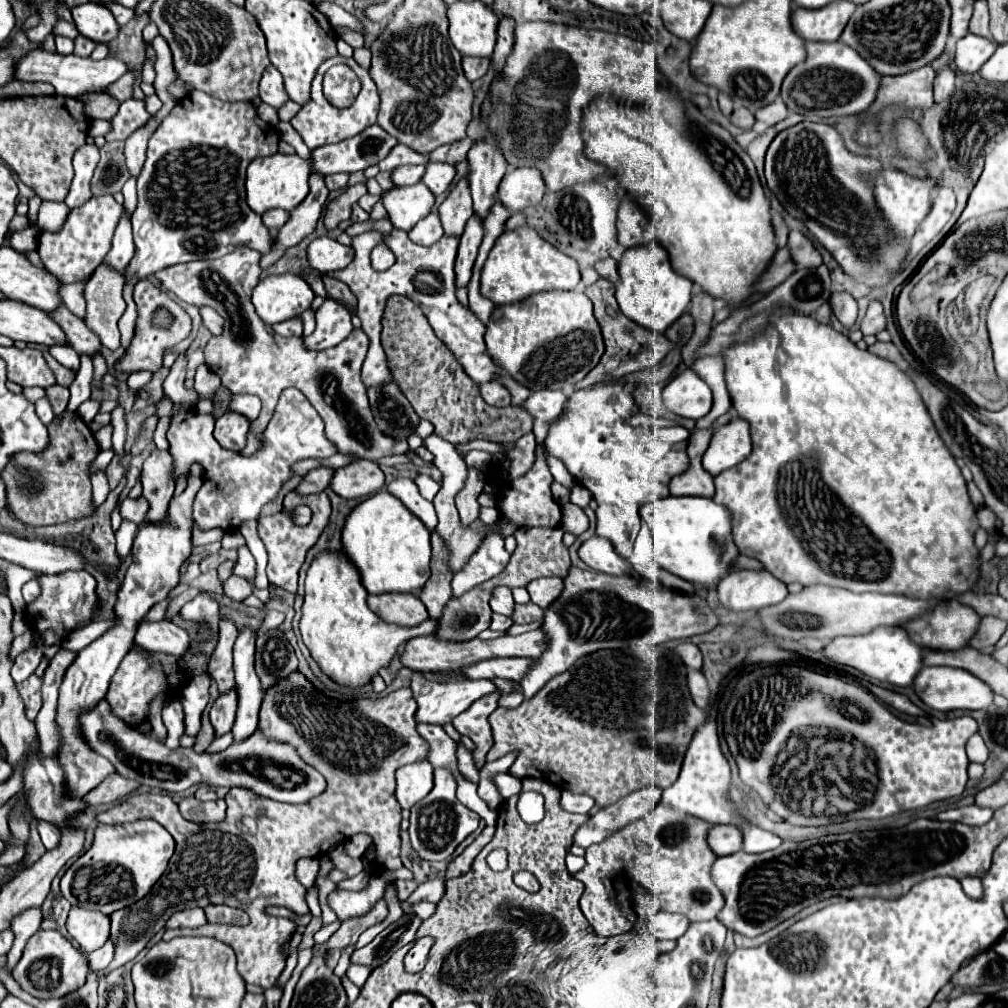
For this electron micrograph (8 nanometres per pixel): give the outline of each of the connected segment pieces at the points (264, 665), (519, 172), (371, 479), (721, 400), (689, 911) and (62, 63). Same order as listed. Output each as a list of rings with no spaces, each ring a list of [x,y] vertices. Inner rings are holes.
[[[271,629],[265,635],[257,637],[255,671],[263,683],[263,691],[269,689],[269,685],[275,685],[281,677],[287,677],[295,669],[295,649],[291,647],[281,629]]]
[[[519,167],[505,173],[497,191],[497,199],[509,211],[521,211],[529,205],[537,205],[543,199],[545,191],[547,191],[547,185],[539,169]]]
[[[365,459],[337,469],[331,481],[331,489],[345,499],[369,497],[381,491],[383,487],[385,487],[385,473],[379,469],[377,463]]]
[[[709,355],[709,357],[697,359],[691,367],[693,367],[693,371],[697,371],[697,373],[703,377],[703,381],[711,387],[711,391],[713,391],[713,403],[719,405],[719,407],[713,407],[703,419],[697,421],[697,429],[705,429],[705,427],[713,425],[713,421],[715,421],[719,415],[727,413],[729,407],[731,407],[731,399],[729,399],[729,393],[727,393],[727,389],[725,389],[725,379],[723,379],[725,365],[723,365],[721,355],[715,355],[715,357]]]
[[[657,805],[657,809],[643,817],[637,825],[639,833],[645,837],[633,837],[633,825],[613,833],[603,843],[591,845],[585,853],[585,867],[575,873],[585,885],[585,891],[579,899],[581,913],[593,927],[593,931],[601,937],[621,935],[631,929],[631,891],[629,881],[637,881],[649,893],[657,895],[661,901],[661,909],[667,913],[681,913],[691,923],[693,921],[709,921],[723,907],[723,895],[711,881],[709,869],[717,859],[715,853],[705,843],[709,823],[695,821],[695,817],[685,817],[681,813],[669,813],[665,805]]]
[[[37,47],[17,59],[13,77],[19,81],[45,81],[45,83],[51,83],[59,95],[79,97],[85,91],[103,91],[107,85],[117,81],[125,71],[127,71],[127,65],[115,57],[93,61],[77,55],[61,55],[57,51],[51,53],[51,51],[45,51],[43,47]]]

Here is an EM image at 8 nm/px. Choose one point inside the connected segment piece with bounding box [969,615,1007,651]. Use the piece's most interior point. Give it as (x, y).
(991, 628)

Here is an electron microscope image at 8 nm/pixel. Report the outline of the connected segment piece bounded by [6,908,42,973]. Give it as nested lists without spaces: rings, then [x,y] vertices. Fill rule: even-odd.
[[[40,908],[25,910],[21,915],[11,921],[11,930],[15,935],[15,940],[7,957],[7,971],[11,973],[15,965],[21,961],[21,953],[33,933],[37,933],[41,927],[42,913]]]

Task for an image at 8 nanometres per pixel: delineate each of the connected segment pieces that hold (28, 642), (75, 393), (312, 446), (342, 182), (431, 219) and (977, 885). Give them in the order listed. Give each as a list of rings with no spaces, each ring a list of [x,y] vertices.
[[[28,629],[23,635],[16,637],[11,646],[10,658],[12,661],[15,660],[16,656],[34,645],[35,632],[33,629]]]
[[[86,354],[80,356],[80,368],[75,380],[69,386],[70,399],[66,411],[76,411],[81,403],[90,399],[93,362]]]
[[[181,355],[177,363],[171,367],[163,387],[167,397],[177,403],[185,405],[185,409],[173,417],[167,429],[167,441],[171,455],[175,458],[175,477],[189,471],[189,465],[194,462],[201,463],[205,469],[203,487],[195,497],[193,519],[199,531],[209,529],[237,529],[245,521],[257,521],[261,509],[279,497],[283,485],[293,477],[293,465],[301,459],[327,459],[337,453],[337,447],[325,437],[323,419],[313,409],[309,399],[297,389],[285,389],[279,397],[275,413],[265,429],[263,445],[253,455],[241,455],[239,451],[225,449],[213,437],[215,417],[211,413],[199,413],[193,401],[197,401],[197,391],[185,387],[185,365],[187,359]]]
[[[337,173],[332,175],[327,175],[327,185],[331,191],[335,189],[343,189],[347,187],[349,181],[349,174],[347,173]]]
[[[433,211],[429,217],[425,217],[421,223],[417,223],[411,233],[409,239],[417,245],[433,245],[435,241],[439,241],[443,237],[443,227],[439,221],[439,213]]]
[[[965,877],[965,879],[961,879],[961,885],[963,885],[963,891],[965,891],[969,897],[981,899],[983,887],[981,887],[981,879],[979,879],[979,877]]]

